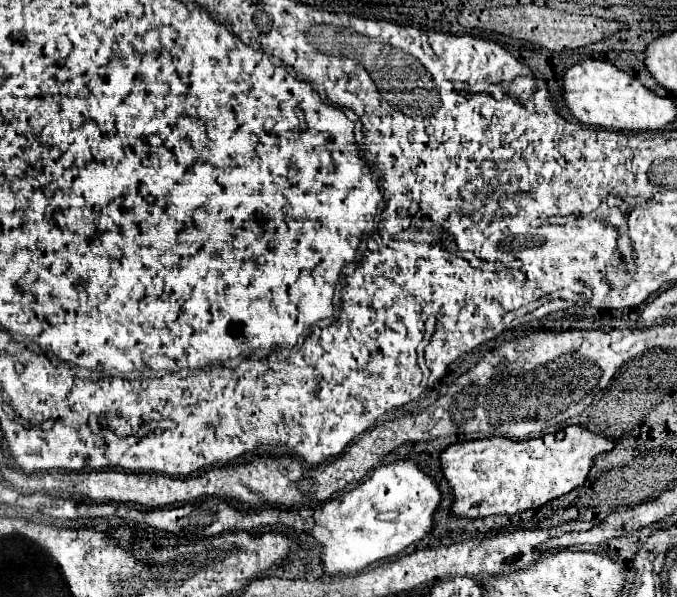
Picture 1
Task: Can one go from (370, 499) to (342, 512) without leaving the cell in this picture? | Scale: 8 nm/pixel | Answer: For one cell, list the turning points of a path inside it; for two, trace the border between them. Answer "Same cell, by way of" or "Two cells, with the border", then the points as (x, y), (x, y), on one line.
Same cell, by way of (355, 497)

